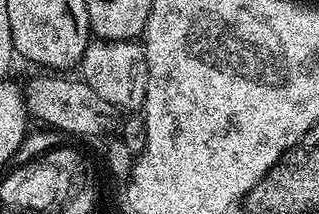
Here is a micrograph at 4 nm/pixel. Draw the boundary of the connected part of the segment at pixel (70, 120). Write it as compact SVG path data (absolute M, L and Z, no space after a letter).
M42 74L24 84L26 111L70 136L102 136L113 133L120 124L120 110L99 98L81 78L69 80L66 74Z

